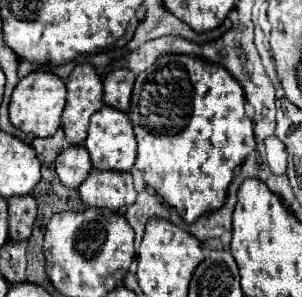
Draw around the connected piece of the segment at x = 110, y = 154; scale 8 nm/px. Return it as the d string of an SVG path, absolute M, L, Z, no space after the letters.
M103 105L89 123L85 147L95 169L131 171L135 163L137 141L133 127L123 111Z

